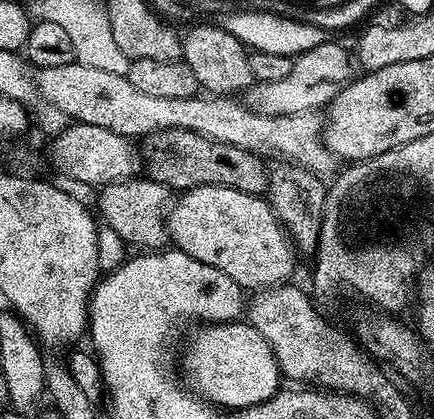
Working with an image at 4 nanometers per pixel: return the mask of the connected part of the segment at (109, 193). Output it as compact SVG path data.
M130 178L117 180L114 184L106 184L97 196L96 211L101 211L100 219L104 227L115 230L119 238L123 238L126 245L137 250L157 250L167 244L169 240L169 226L167 223L167 209L171 204L171 192L165 185L148 178Z

